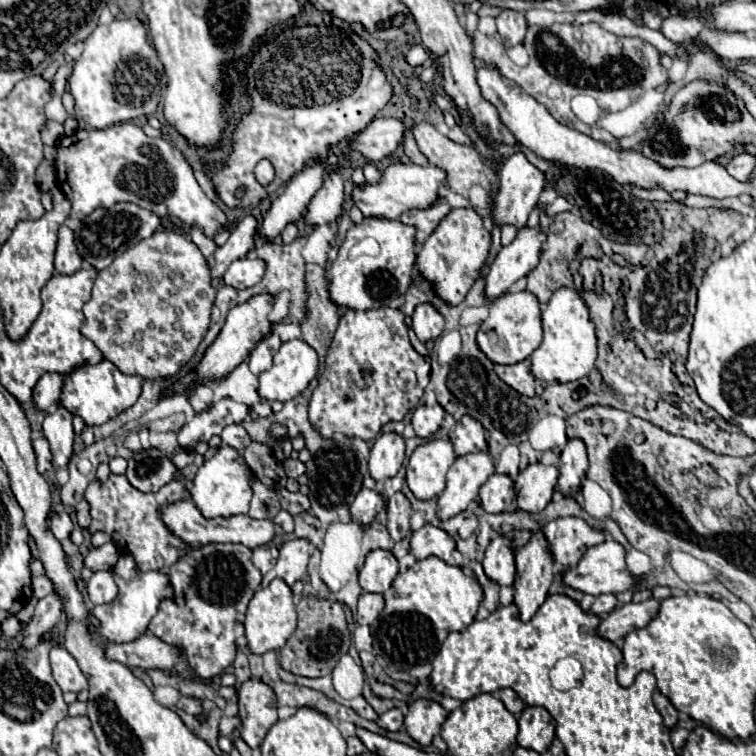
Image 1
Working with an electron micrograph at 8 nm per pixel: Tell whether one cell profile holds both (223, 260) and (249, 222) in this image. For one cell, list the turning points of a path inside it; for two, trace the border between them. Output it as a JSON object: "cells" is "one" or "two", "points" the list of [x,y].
{"cells":"one","points":[[244,244]]}

